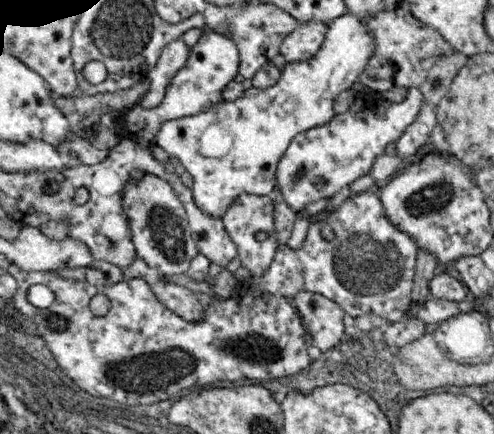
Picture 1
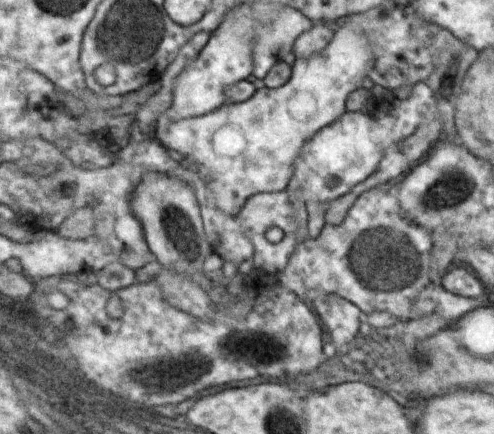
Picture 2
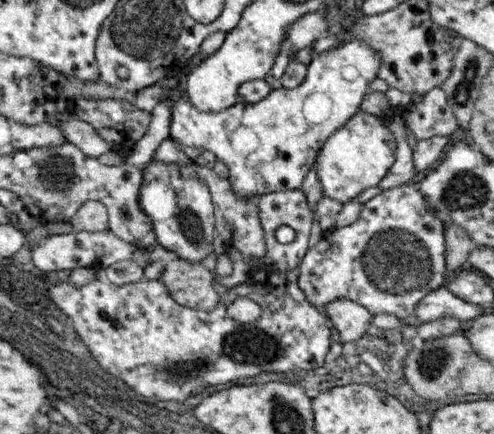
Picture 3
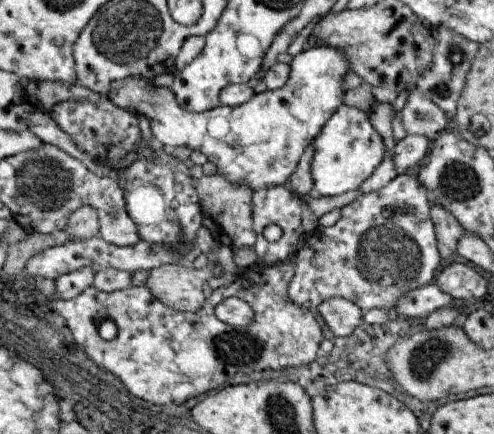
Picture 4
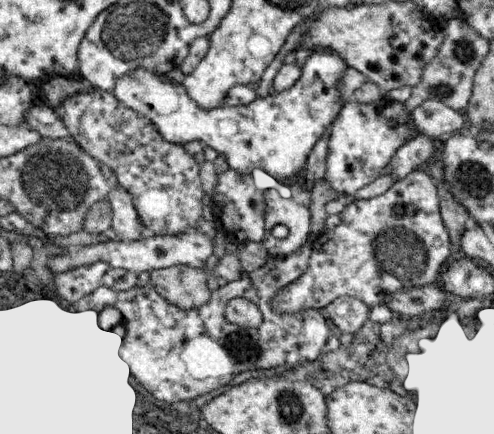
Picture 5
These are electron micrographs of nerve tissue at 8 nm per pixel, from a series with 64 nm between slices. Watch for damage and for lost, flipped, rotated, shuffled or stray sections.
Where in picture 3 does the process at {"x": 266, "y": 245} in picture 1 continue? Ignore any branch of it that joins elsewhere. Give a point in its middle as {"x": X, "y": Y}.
{"x": 290, "y": 208}

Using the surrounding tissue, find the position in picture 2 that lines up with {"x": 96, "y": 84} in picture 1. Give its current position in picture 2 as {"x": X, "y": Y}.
{"x": 107, "y": 86}

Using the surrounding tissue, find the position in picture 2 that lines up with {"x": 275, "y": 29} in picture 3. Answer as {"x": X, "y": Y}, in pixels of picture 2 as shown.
{"x": 257, "y": 30}

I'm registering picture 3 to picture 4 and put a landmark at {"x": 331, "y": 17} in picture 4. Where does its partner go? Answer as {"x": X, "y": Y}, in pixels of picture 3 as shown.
{"x": 349, "y": 19}

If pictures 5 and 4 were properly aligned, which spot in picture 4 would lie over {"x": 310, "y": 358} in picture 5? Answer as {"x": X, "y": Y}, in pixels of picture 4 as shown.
{"x": 302, "y": 359}

